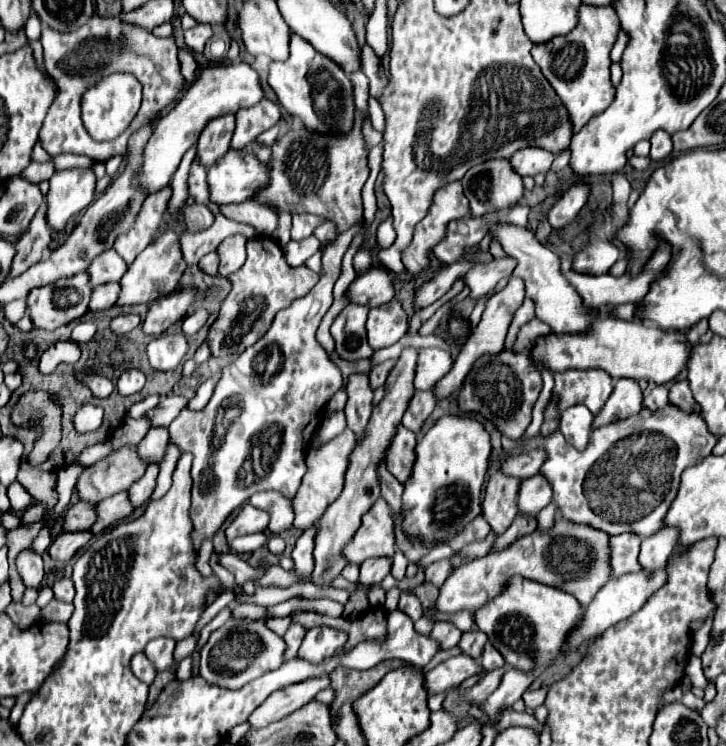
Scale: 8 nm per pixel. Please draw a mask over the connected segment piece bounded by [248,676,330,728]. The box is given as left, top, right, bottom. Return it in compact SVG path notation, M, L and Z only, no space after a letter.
M320 676L314 680L304 680L300 684L282 688L280 692L274 692L262 706L258 706L248 722L252 724L252 728L264 728L272 722L282 720L284 716L288 716L290 712L302 708L302 704L308 704L310 700L316 698L318 692L330 688L330 678L328 676Z

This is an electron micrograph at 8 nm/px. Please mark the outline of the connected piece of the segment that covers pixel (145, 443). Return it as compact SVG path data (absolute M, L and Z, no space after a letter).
M150 428L146 438L138 444L138 450L140 456L150 458L152 462L160 462L166 446L168 446L168 428Z

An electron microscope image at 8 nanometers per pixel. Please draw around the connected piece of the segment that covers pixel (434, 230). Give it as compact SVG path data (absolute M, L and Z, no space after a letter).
M460 182L446 184L446 188L438 188L438 192L434 194L432 200L434 200L434 204L430 204L430 212L416 224L414 240L412 240L412 244L408 244L406 252L402 254L402 264L404 264L406 272L412 274L412 276L418 276L418 274L422 274L424 270L430 268L432 248L434 248L436 244L440 244L440 242L446 238L448 222L450 222L450 220L464 218L466 214L470 214L468 200L466 200L466 196L464 196L464 192L462 192L462 184L460 184Z

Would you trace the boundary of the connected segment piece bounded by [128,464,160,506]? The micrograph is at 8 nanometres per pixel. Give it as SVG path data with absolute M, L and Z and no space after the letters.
M150 464L148 470L146 470L146 474L130 486L128 494L130 494L130 502L134 506L142 506L144 502L150 500L150 494L156 488L156 476L158 476L158 472L160 472L160 466L158 464Z

